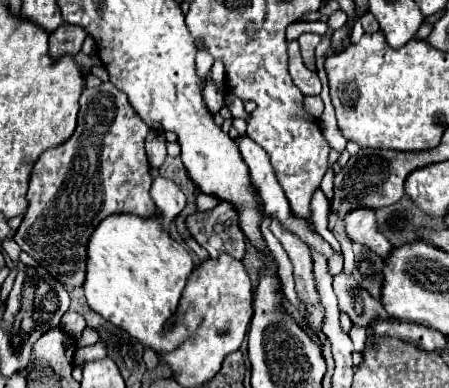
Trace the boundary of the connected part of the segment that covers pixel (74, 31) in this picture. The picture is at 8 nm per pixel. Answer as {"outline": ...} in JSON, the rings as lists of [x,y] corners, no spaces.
{"outline":[[[62,24],[54,32],[50,32],[50,56],[60,58],[64,54],[76,56],[82,50],[82,42],[88,36],[88,32],[82,26],[74,24]]]}

